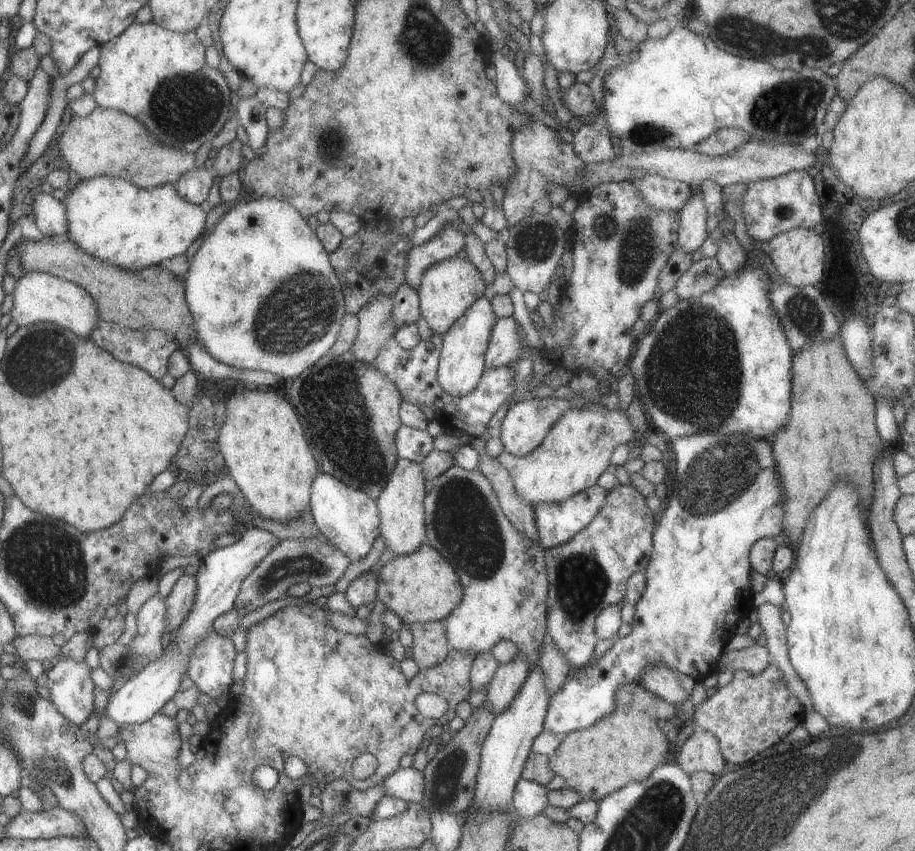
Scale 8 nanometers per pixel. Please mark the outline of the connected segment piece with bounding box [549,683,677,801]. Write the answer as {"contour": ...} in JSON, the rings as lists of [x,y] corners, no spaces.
{"contour":[[[640,683],[626,684],[616,692],[616,710],[610,716],[602,716],[602,719],[596,720],[596,724],[563,736],[558,750],[549,756],[550,770],[555,775],[562,776],[566,780],[566,786],[574,788],[582,799],[594,801],[601,801],[614,790],[624,788],[630,782],[646,780],[654,768],[665,763],[668,758],[668,738],[664,735],[661,724],[674,718],[676,709],[677,707],[667,700],[644,690]]]}

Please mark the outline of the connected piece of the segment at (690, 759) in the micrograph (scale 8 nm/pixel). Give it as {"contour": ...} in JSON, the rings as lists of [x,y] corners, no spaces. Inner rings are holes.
{"contour":[[[696,727],[694,734],[686,740],[684,746],[682,746],[680,750],[680,756],[678,756],[677,763],[686,774],[691,775],[694,774],[694,772],[706,771],[718,777],[725,772],[724,764],[726,764],[724,756],[722,756],[718,738],[701,727]]]}

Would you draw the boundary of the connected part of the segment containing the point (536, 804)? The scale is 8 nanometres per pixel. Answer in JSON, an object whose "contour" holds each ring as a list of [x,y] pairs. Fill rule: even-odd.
{"contour":[[[523,777],[518,780],[514,789],[514,808],[519,818],[530,818],[540,814],[549,805],[548,788],[538,782],[526,780]]]}

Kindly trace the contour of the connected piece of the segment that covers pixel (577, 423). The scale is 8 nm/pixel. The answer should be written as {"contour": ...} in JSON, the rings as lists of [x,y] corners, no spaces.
{"contour":[[[588,404],[582,408],[568,408],[554,422],[542,444],[526,456],[512,456],[503,451],[496,460],[510,472],[518,496],[536,508],[546,502],[562,502],[576,492],[596,485],[598,477],[612,463],[612,456],[620,446],[636,438],[636,430],[630,424],[628,415],[620,409],[608,410],[606,405]]]}

